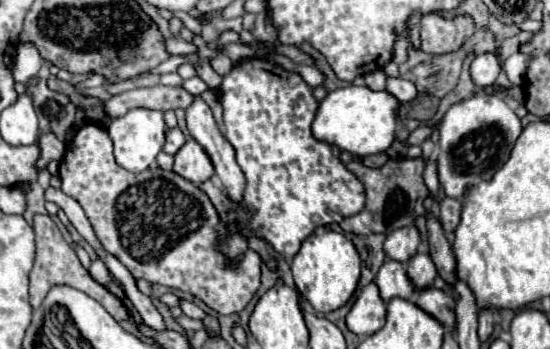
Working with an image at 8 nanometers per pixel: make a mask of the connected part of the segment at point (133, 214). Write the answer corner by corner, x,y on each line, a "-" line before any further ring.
84,125
60,161
62,191
82,205
104,249
116,255
136,279
192,293
220,315
240,313
260,287
260,253
248,249
238,267
226,267
216,251
222,221
206,193
160,167
142,173
126,171
116,163
110,143
106,129

